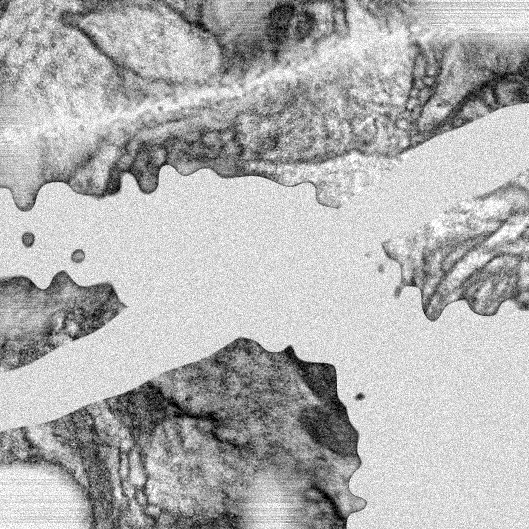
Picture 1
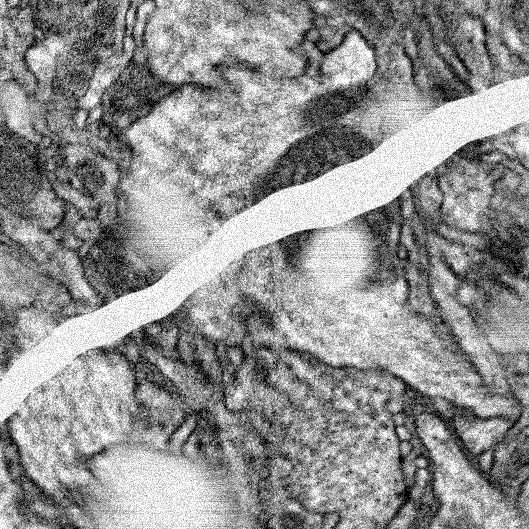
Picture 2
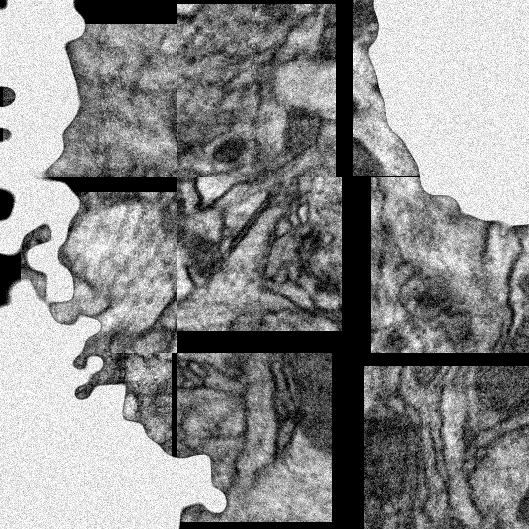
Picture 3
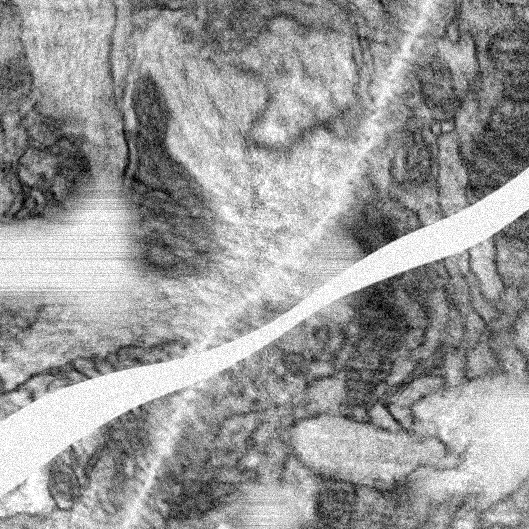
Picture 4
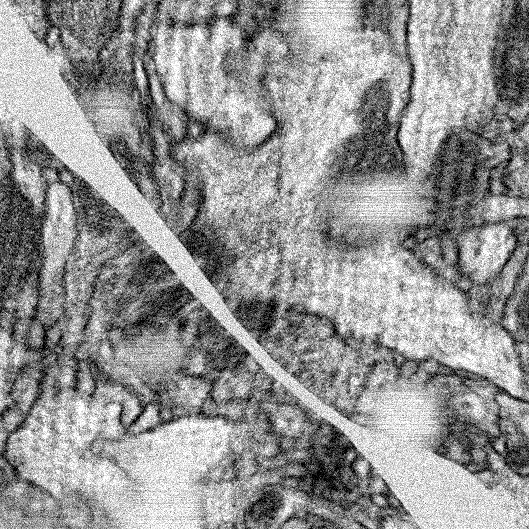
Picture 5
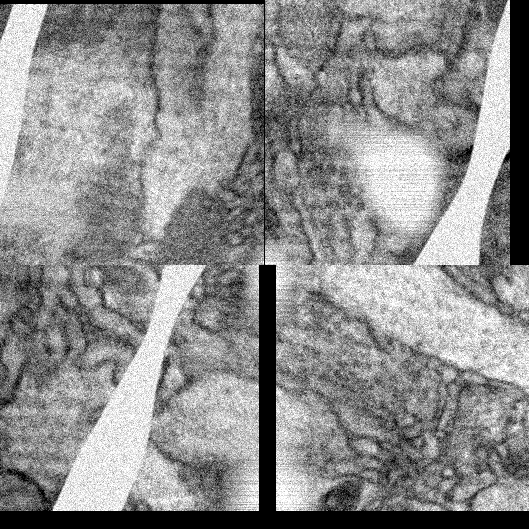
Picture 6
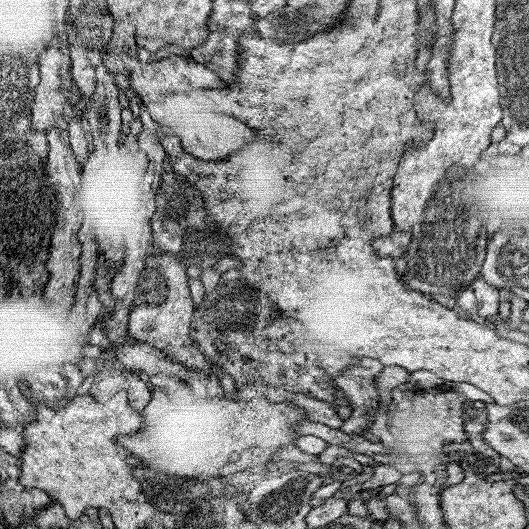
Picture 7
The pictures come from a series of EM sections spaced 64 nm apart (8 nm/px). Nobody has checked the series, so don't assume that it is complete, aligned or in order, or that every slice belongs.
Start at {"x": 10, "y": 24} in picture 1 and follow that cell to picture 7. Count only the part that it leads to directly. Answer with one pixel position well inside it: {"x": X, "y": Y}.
{"x": 72, "y": 455}

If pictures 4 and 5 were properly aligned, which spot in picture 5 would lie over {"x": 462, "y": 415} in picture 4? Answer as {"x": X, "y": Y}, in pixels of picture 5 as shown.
{"x": 78, "y": 415}

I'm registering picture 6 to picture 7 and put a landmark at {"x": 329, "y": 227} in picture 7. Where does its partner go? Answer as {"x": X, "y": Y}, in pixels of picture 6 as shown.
{"x": 77, "y": 232}

